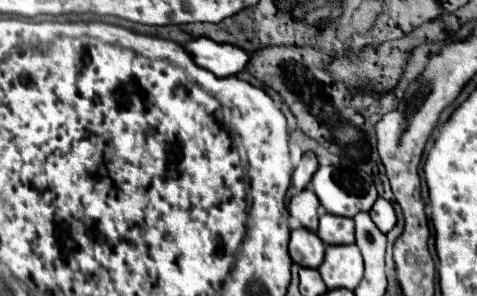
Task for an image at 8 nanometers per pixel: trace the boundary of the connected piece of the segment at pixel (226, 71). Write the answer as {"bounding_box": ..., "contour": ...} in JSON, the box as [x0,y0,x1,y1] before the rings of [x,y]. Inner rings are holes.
{"bounding_box":[187,38,249,78],"contour":[[[205,38],[193,40],[193,44],[187,44],[187,50],[191,52],[197,66],[203,66],[205,70],[213,72],[219,78],[243,72],[249,62],[249,54],[243,48],[213,44],[211,40]]]}

